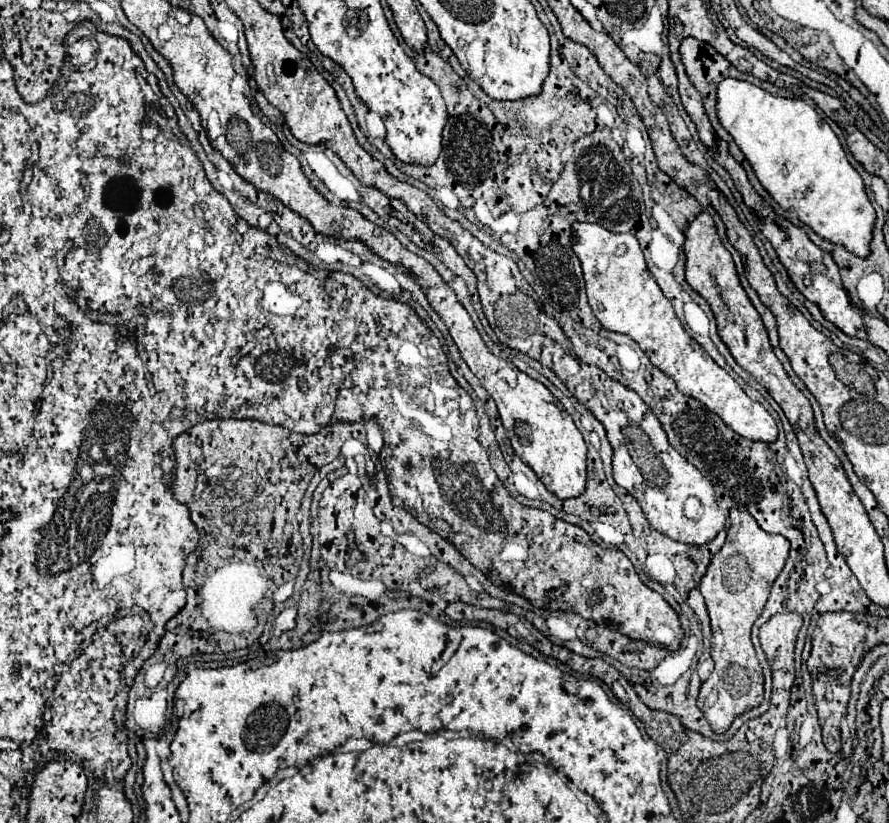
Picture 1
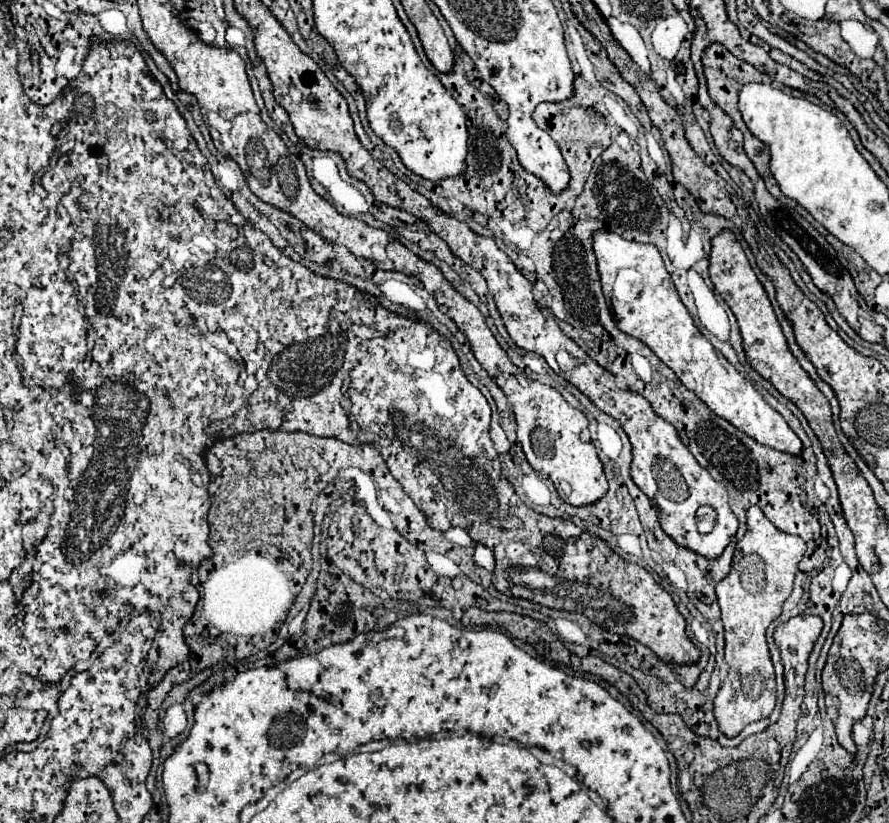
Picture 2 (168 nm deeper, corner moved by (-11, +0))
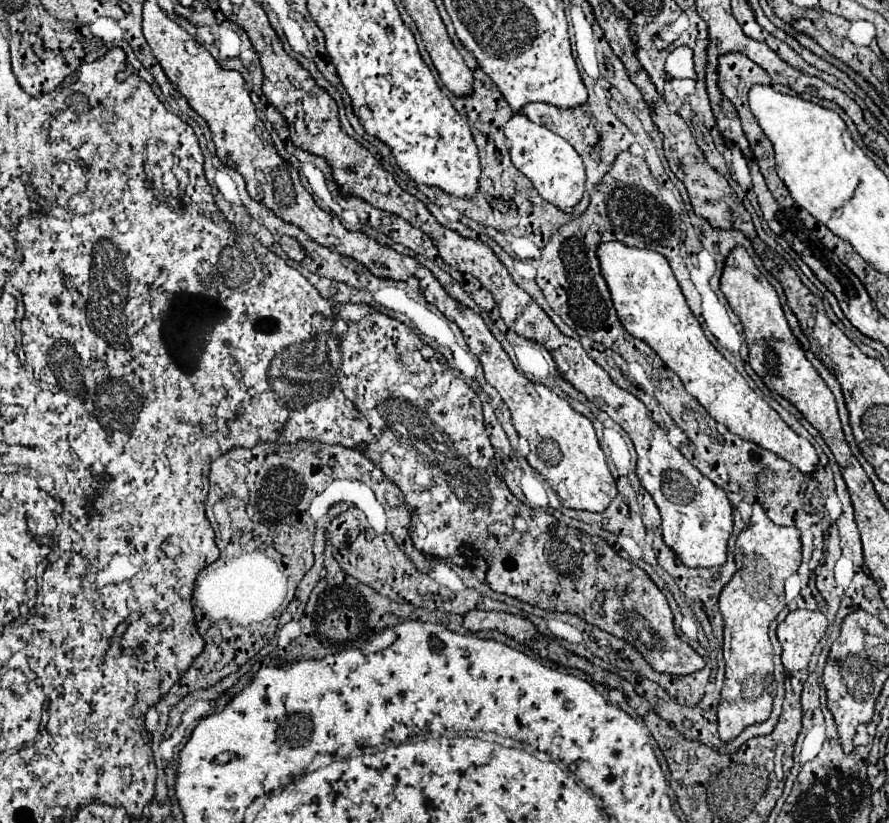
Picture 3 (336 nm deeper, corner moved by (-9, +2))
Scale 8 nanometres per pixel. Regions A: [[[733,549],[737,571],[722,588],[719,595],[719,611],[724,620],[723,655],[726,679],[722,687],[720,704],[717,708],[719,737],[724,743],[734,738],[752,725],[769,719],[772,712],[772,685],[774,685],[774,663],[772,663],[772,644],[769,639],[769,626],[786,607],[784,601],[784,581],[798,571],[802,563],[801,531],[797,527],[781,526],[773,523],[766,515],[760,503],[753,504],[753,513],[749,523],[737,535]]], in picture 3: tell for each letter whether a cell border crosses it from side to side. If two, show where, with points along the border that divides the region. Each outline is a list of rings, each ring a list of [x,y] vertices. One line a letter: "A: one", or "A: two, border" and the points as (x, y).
A: one

